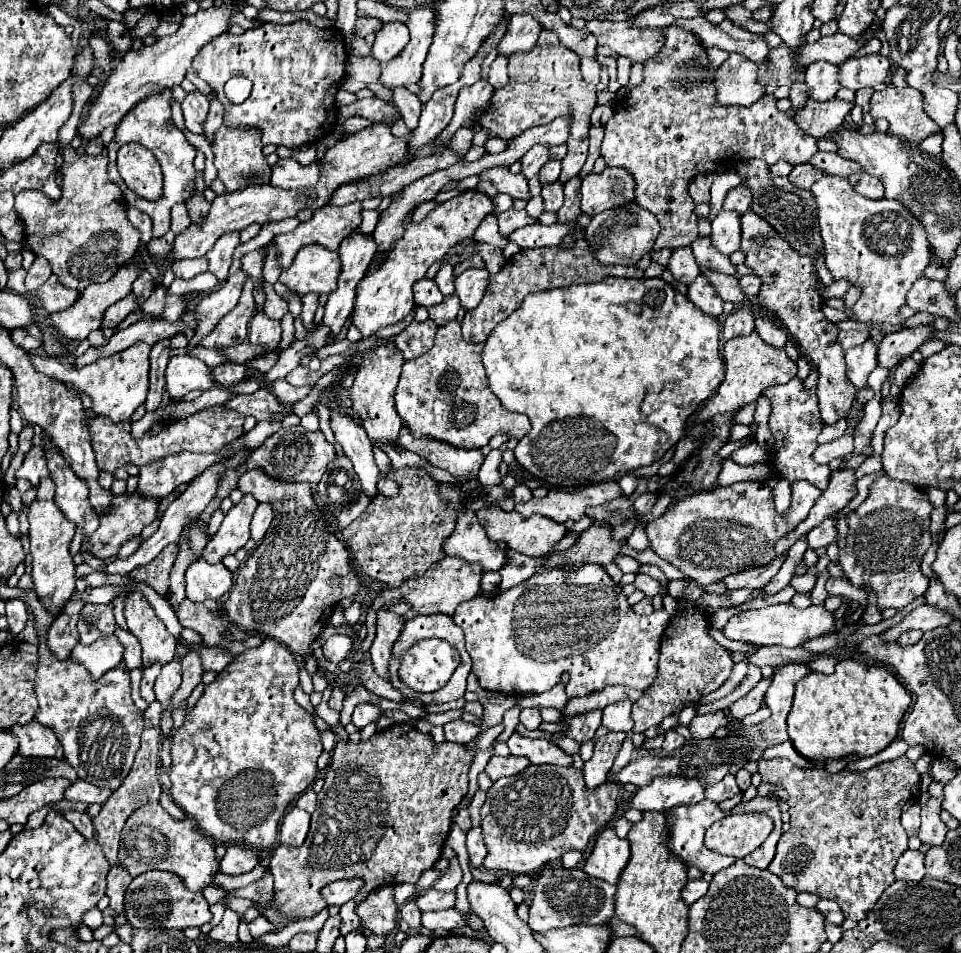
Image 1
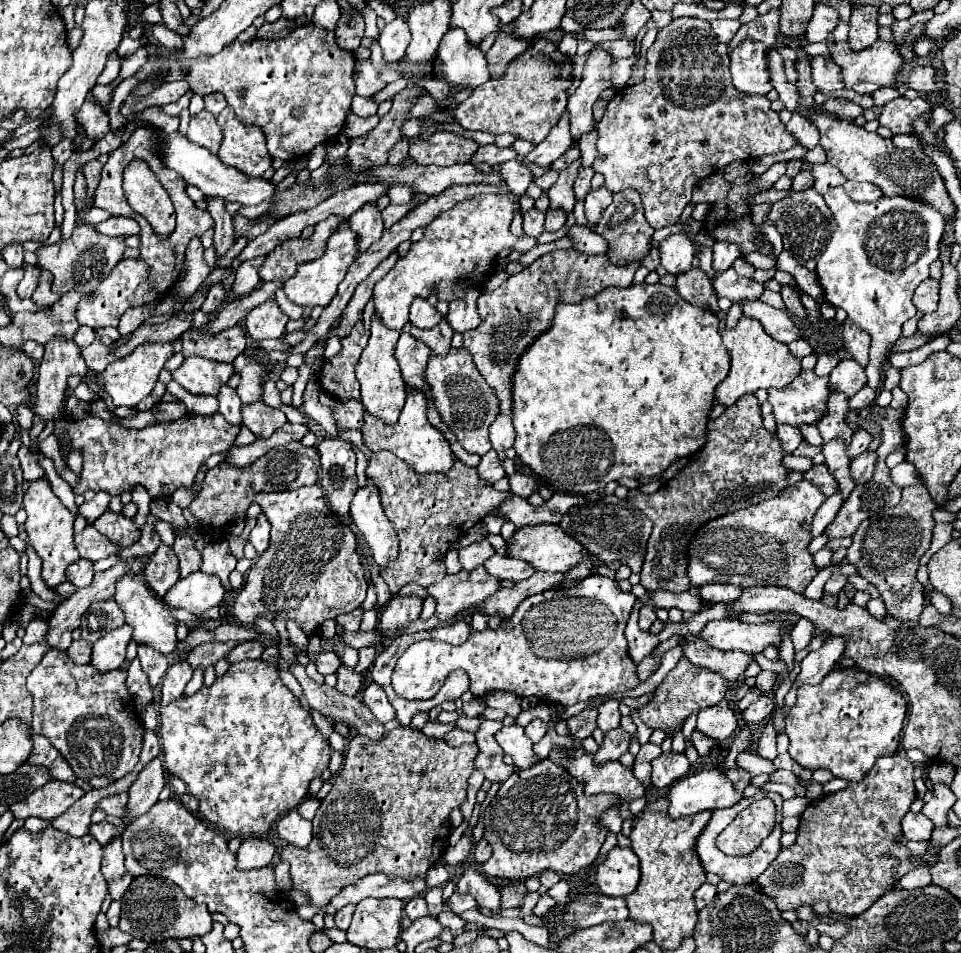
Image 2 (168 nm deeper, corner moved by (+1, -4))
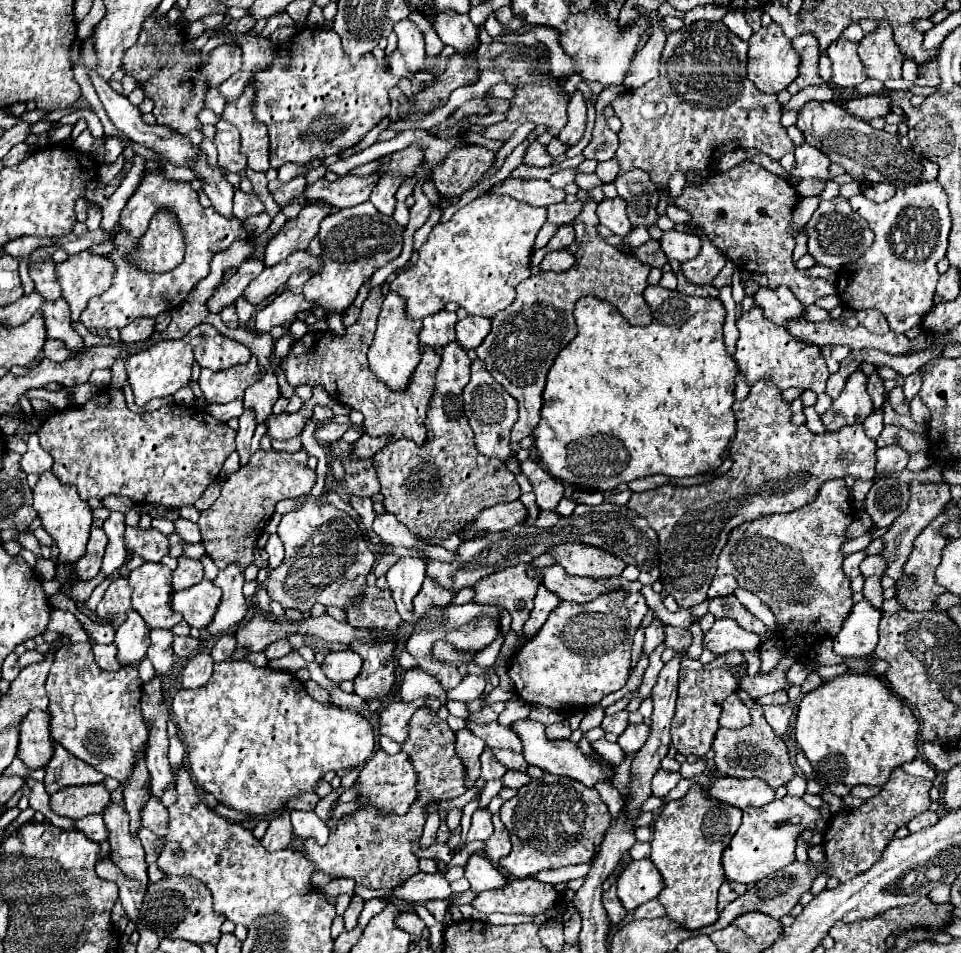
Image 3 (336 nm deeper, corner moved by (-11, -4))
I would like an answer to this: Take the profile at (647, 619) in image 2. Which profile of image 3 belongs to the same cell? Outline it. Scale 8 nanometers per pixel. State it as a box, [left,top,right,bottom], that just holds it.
[644,619,664,655]

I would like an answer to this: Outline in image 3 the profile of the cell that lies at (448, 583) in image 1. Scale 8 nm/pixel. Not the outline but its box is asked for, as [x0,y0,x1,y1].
[474,563,542,649]

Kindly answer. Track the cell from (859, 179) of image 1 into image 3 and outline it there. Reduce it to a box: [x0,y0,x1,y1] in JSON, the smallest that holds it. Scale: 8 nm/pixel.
[862,183,896,203]

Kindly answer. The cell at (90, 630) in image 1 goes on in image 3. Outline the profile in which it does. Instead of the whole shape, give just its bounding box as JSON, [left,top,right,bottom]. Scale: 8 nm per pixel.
[96,579,132,629]

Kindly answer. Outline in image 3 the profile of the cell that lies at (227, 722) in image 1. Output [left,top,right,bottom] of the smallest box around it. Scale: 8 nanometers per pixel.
[172,659,374,815]

